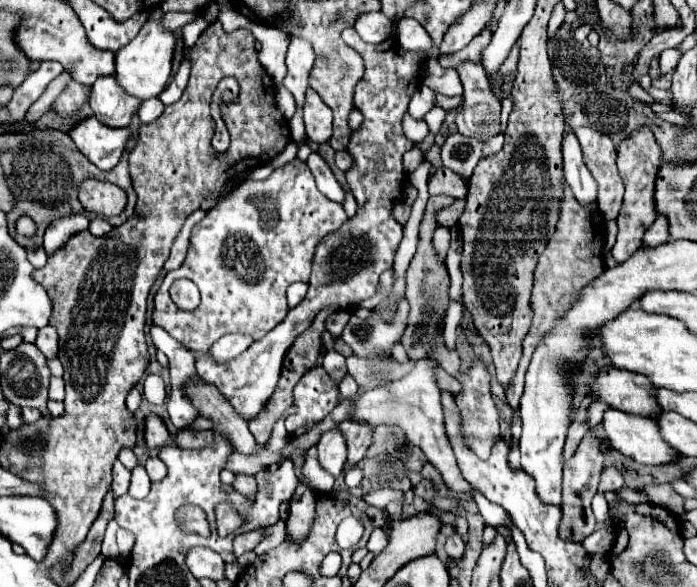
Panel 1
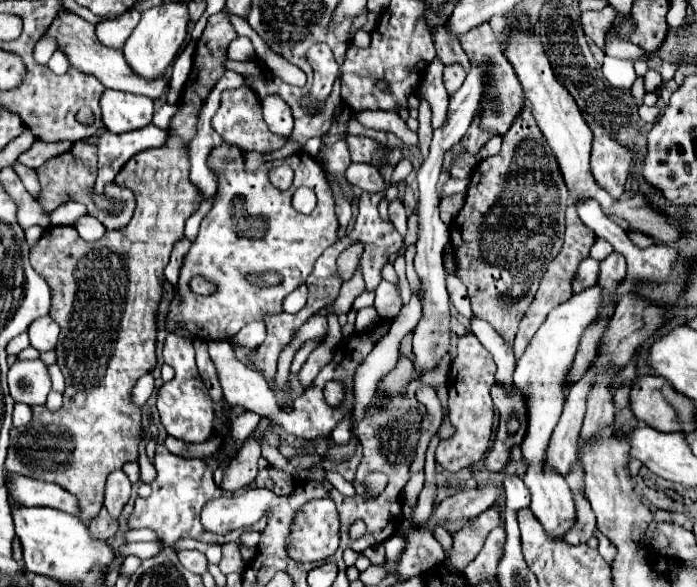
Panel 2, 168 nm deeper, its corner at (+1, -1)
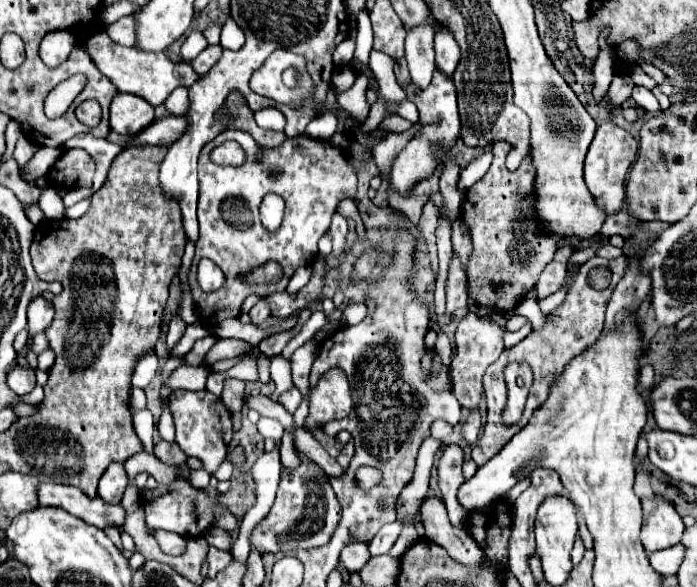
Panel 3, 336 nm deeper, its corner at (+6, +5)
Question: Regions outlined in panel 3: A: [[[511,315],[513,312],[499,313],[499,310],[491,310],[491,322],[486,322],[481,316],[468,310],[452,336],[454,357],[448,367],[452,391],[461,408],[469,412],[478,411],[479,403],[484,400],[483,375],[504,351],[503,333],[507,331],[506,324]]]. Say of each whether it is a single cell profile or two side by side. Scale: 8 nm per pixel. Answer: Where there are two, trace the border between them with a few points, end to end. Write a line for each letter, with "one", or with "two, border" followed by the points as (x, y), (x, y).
A: one

